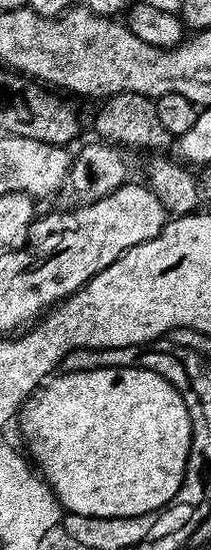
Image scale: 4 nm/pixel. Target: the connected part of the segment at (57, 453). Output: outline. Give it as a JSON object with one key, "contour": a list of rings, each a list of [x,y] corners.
{"contour":[[[102,367],[92,371],[74,371],[68,375],[56,374],[54,377],[48,378],[25,400],[19,409],[18,423],[19,431],[23,434],[24,441],[27,442],[28,452],[26,451],[26,454],[33,460],[38,474],[50,485],[51,492],[58,499],[60,508],[64,512],[85,513],[89,517],[133,517],[134,515],[152,514],[162,509],[175,496],[187,468],[187,454],[191,444],[191,422],[189,413],[185,409],[185,401],[181,401],[177,389],[173,385],[169,385],[169,381],[165,381],[165,377],[161,377],[149,369]]]}

